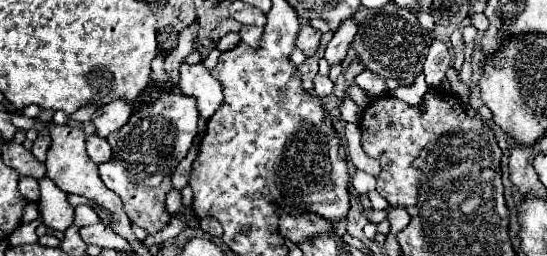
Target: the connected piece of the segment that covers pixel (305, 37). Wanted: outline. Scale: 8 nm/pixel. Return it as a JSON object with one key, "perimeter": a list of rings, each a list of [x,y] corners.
{"perimeter":[[[308,21],[300,23],[300,33],[298,33],[298,39],[296,39],[296,47],[300,47],[308,57],[312,57],[318,51],[320,39],[322,39],[322,33],[318,29],[314,29]]]}

